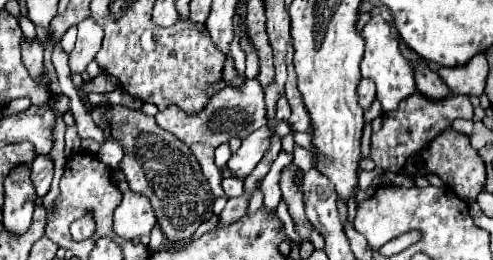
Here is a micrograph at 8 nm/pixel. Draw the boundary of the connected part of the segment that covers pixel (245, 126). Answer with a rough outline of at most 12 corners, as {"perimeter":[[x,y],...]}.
{"perimeter":[[264,90],[216,93],[202,111],[154,115],[198,159],[222,197],[214,149],[266,125]]}

